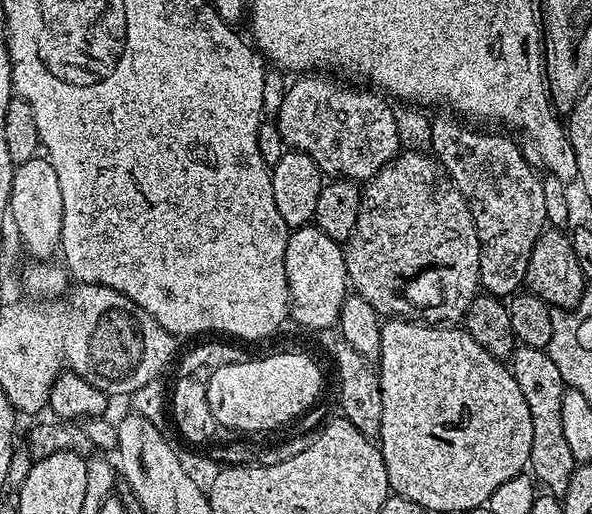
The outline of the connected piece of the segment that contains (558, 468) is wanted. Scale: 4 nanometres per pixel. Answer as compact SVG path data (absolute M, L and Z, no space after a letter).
M519 345L512 354L512 369L516 384L520 384L520 392L524 392L528 413L532 415L529 469L541 485L542 482L546 485L543 487L549 493L564 496L570 487L576 463L572 451L568 449L568 439L564 437L564 423L560 417L560 404L564 404L564 392L567 389L560 376L560 368L556 368L546 350Z

